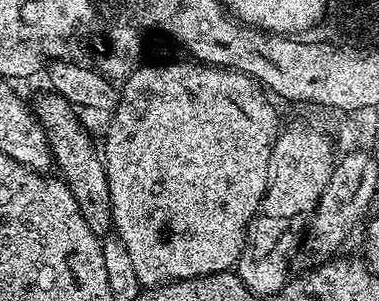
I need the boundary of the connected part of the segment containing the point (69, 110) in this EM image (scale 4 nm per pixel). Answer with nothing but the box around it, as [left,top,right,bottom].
[34,91,112,235]

